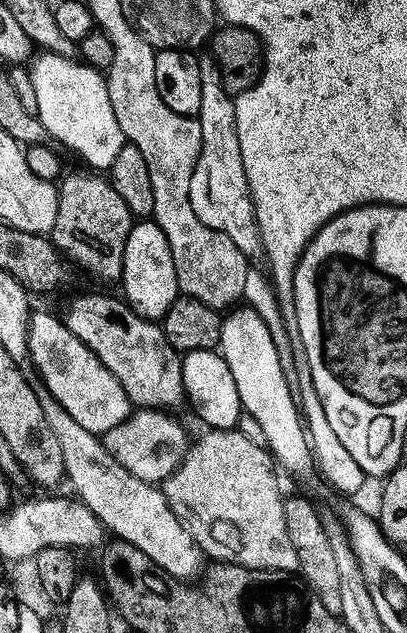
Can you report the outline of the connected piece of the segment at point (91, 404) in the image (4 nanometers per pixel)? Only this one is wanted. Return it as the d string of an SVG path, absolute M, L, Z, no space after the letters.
M34 311L29 317L29 355L33 360L41 380L45 383L44 391L59 401L63 410L83 430L103 434L103 420L91 418L91 412L101 408L103 404L103 382L107 384L107 366L95 356L92 350L83 344L71 330L67 330L64 319L60 315L52 316L49 312Z

